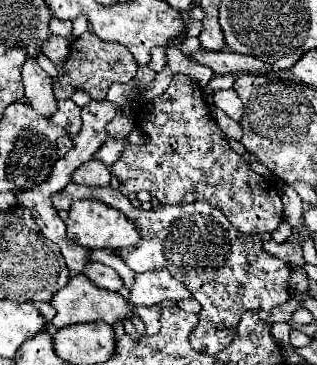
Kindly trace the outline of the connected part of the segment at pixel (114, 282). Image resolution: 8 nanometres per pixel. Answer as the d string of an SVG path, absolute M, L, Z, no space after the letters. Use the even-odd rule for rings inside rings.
M91 263L85 271L85 275L101 289L107 289L107 291L119 291L123 287L123 281L121 277L117 275L115 269L103 265L103 263Z

